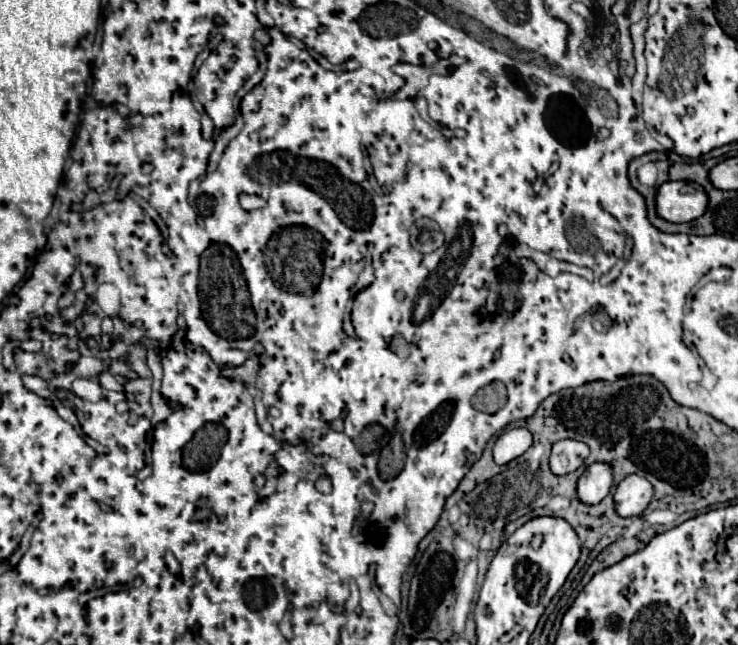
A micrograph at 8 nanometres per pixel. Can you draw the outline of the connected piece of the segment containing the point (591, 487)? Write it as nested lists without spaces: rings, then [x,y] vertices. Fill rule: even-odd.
[[[605,463],[589,465],[577,481],[577,497],[581,503],[597,505],[603,497],[607,497],[613,485],[611,467]]]

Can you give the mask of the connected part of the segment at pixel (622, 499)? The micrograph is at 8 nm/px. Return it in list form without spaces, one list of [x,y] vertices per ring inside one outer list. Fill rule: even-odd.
[[[629,475],[617,485],[613,497],[615,497],[615,511],[619,517],[639,517],[643,515],[653,497],[653,487],[645,477]]]

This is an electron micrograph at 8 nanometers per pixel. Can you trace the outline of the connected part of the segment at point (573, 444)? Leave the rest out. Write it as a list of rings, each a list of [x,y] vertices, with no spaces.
[[[557,441],[551,449],[551,457],[549,457],[549,467],[553,475],[567,475],[573,473],[575,469],[579,469],[583,465],[583,461],[587,459],[589,449],[585,443],[581,441]]]

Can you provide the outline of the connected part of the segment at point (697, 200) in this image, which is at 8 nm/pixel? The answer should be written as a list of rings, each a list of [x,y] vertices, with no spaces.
[[[667,181],[659,185],[657,215],[671,223],[687,223],[701,217],[707,209],[707,195],[701,185],[691,181]]]

